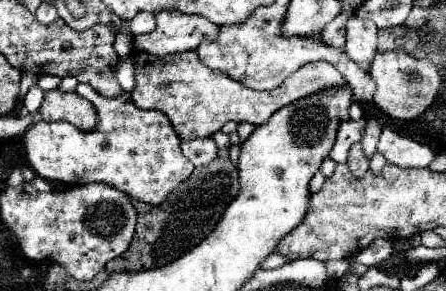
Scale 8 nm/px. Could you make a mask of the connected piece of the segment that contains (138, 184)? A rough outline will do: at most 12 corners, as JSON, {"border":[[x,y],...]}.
{"border":[[83,83],[99,125],[27,129],[27,163],[159,205],[195,167],[163,113]]}

